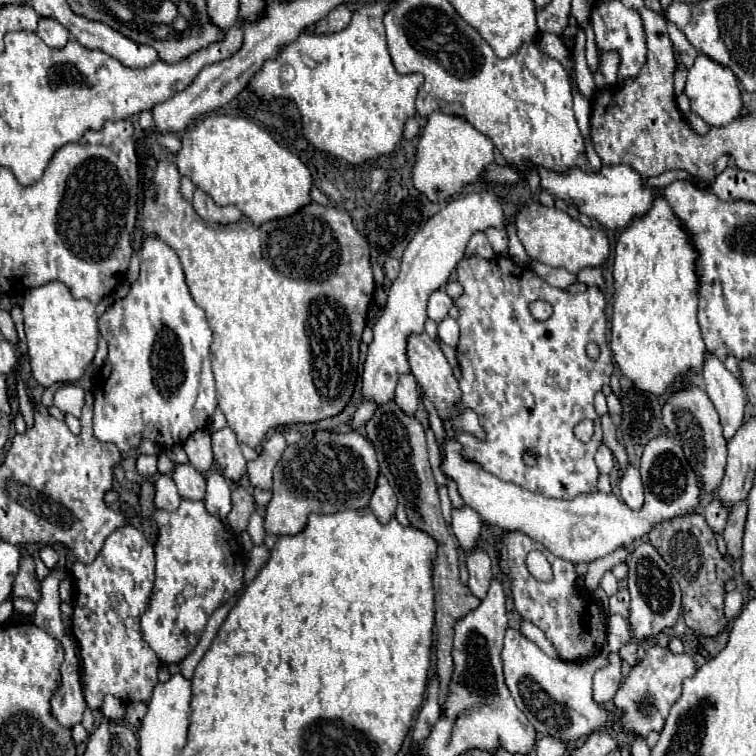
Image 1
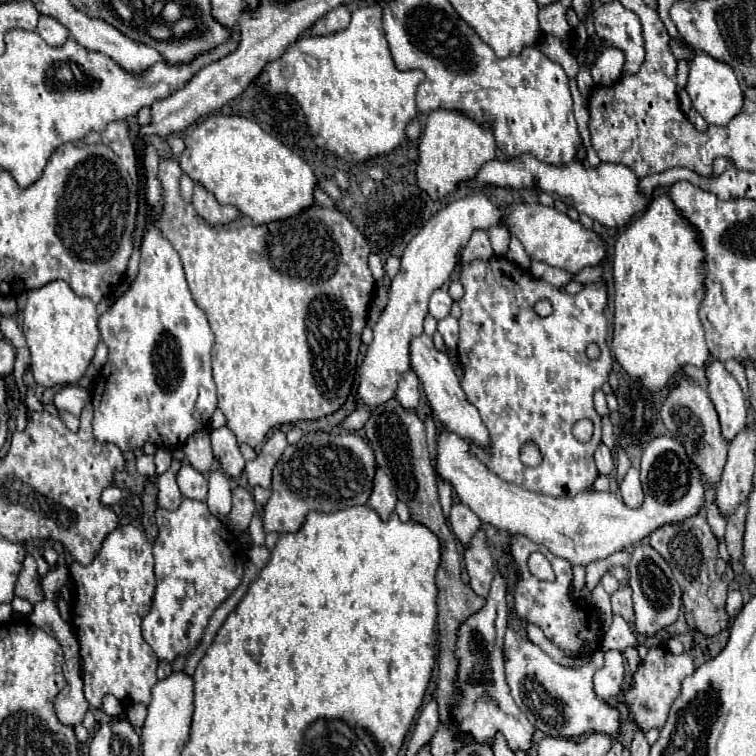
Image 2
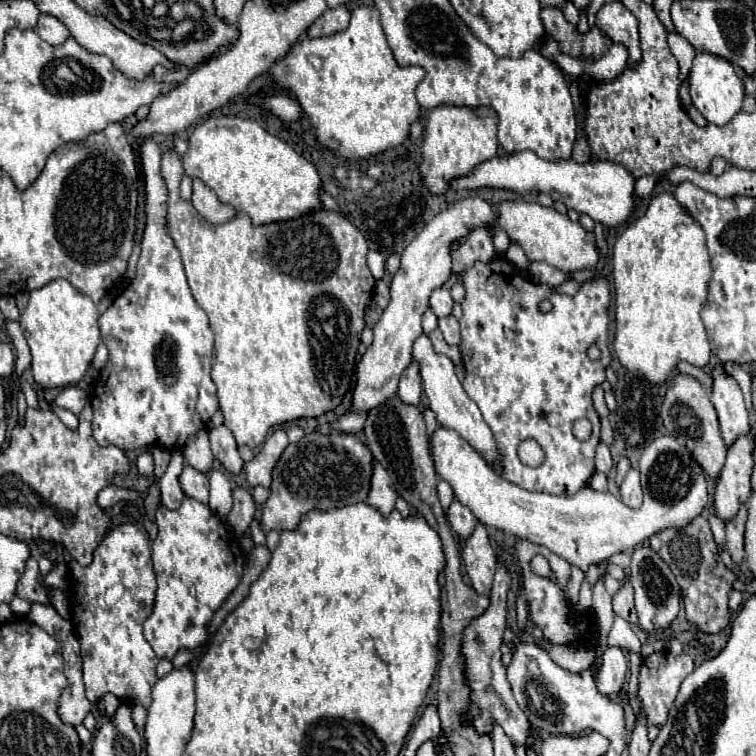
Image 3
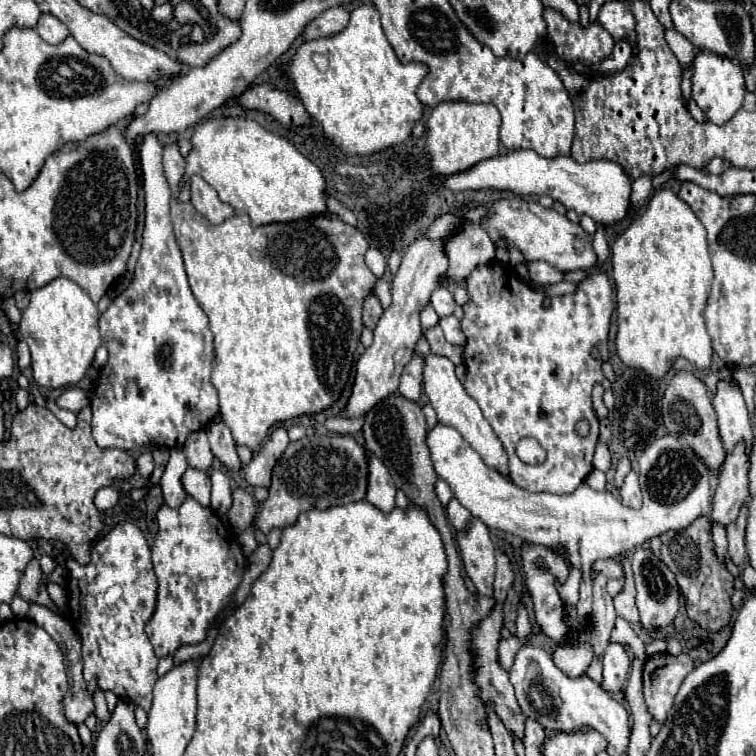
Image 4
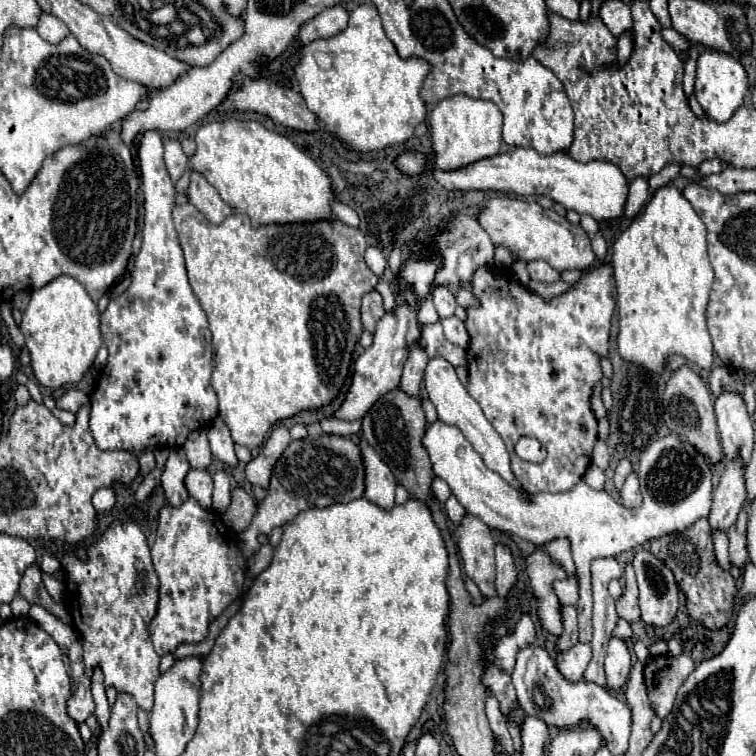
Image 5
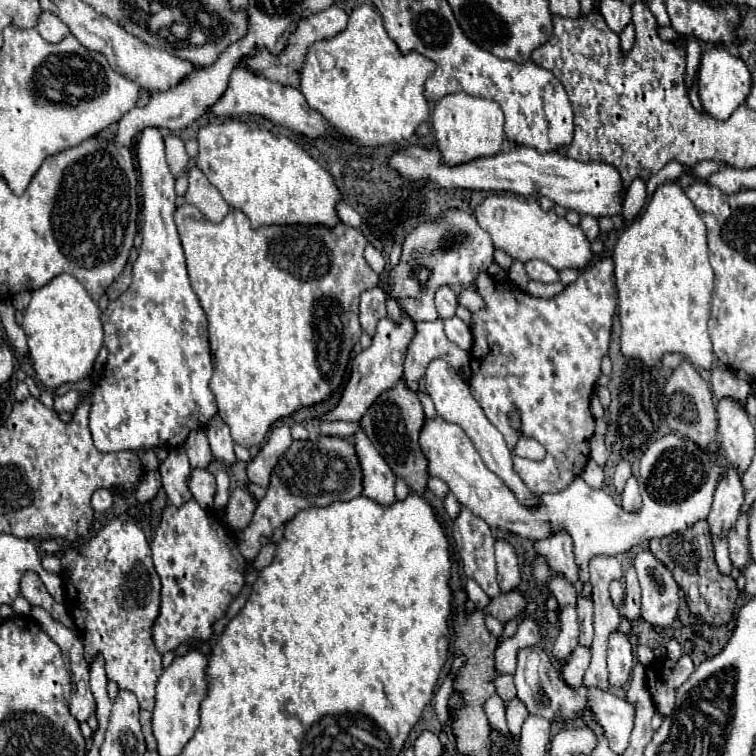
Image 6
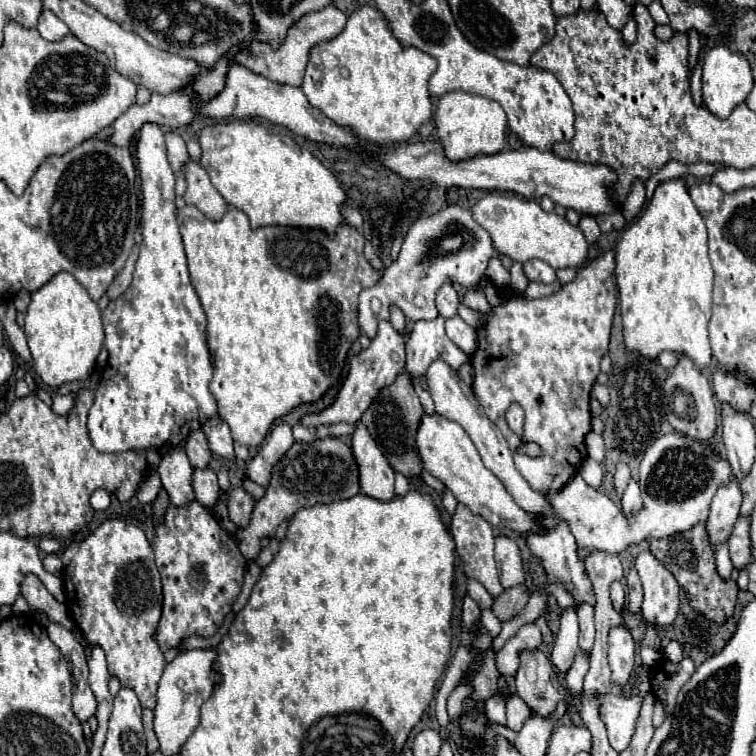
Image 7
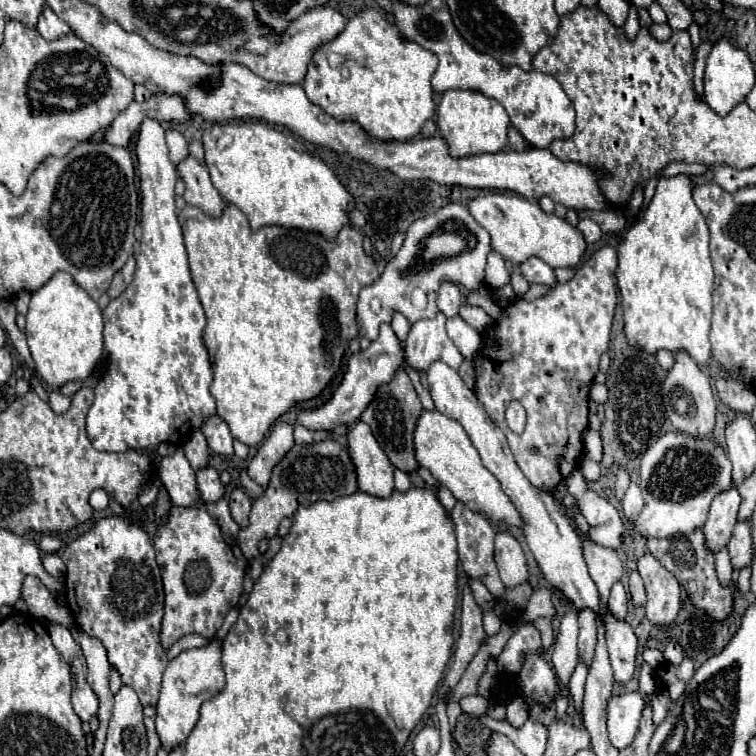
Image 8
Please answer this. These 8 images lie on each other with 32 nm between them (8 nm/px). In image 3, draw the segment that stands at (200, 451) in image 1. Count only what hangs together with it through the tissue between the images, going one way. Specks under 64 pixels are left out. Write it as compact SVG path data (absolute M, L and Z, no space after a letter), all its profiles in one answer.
M198 430L196 434L192 434L192 438L188 438L188 442L182 448L186 462L200 470L200 472L208 472L212 468L212 450L210 450L210 440L208 440L208 430Z

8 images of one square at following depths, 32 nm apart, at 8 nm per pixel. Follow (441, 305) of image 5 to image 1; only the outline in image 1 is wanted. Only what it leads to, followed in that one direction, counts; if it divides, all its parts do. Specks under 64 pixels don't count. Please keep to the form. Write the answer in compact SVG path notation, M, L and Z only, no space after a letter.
M444 288L432 292L428 300L428 318L434 322L442 322L448 316L450 306L452 306L452 298L444 292Z

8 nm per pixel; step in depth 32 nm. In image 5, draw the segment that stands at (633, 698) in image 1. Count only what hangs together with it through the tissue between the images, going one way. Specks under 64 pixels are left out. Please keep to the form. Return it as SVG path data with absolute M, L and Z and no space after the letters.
M680 654L676 658L656 656L646 664L646 690L658 718L666 718L670 714L676 692L692 670L694 662L688 654Z

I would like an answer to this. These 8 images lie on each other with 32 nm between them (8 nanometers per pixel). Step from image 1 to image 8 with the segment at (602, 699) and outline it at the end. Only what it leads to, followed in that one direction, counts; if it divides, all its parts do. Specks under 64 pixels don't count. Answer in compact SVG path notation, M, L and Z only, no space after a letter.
M606 618L606 644L610 652L610 664L614 670L614 680L628 684L636 670L636 646L638 640L626 622L616 622Z

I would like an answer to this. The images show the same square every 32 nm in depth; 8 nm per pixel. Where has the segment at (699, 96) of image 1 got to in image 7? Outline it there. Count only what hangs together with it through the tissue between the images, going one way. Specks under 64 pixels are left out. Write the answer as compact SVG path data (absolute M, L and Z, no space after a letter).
M718 44L704 56L702 66L702 100L704 106L718 118L728 118L732 110L746 100L754 86L748 60L740 52L732 52L726 44Z

